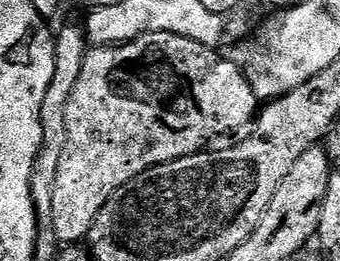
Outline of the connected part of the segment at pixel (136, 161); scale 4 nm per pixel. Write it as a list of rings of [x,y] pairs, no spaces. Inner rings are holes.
[[[149,32],[122,45],[92,46],[88,50],[85,63],[81,65],[81,77],[77,77],[77,89],[73,89],[73,97],[69,99],[69,105],[65,109],[67,144],[65,145],[65,153],[61,157],[61,165],[57,169],[57,181],[53,185],[53,229],[57,233],[60,244],[75,245],[86,240],[93,221],[97,217],[97,213],[101,213],[105,201],[109,201],[109,197],[113,197],[113,193],[117,193],[117,189],[121,189],[126,183],[133,181],[133,177],[137,177],[162,163],[222,148],[230,140],[227,139],[230,135],[236,134],[235,136],[238,136],[244,129],[252,126],[257,115],[257,100],[253,89],[243,75],[241,68],[236,63],[232,63],[230,58],[223,56],[222,59],[218,55],[219,53],[218,50],[198,44],[197,41],[187,37],[174,35],[171,32]]]

